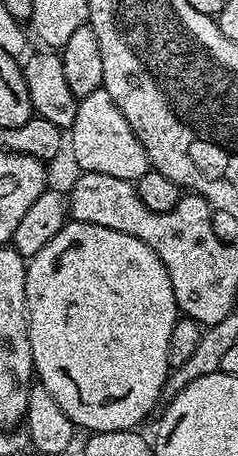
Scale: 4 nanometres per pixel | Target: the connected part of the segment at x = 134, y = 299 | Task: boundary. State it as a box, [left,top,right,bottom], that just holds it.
[26,222,180,433]

